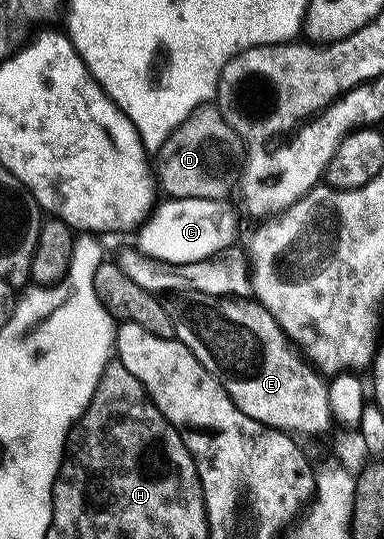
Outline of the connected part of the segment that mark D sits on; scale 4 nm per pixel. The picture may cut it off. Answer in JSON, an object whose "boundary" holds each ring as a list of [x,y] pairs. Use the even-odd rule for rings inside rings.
{"boundary":[[[205,105],[194,108],[186,121],[166,137],[154,159],[154,174],[159,190],[173,199],[227,200],[235,187],[237,190],[245,163],[243,139],[229,125],[219,107]]]}

